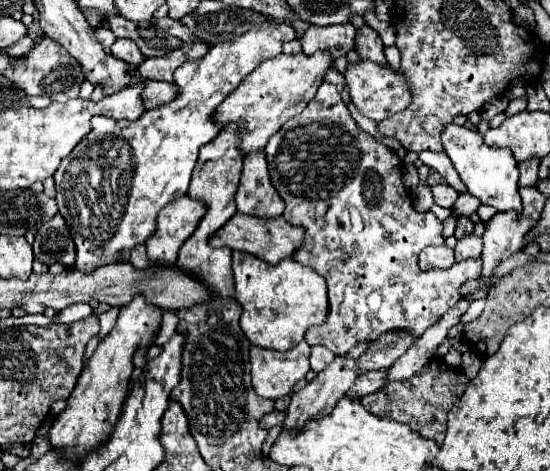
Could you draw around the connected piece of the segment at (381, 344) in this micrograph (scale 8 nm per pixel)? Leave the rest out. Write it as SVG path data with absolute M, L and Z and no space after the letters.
M392 331L384 333L378 341L374 341L366 353L358 359L360 373L366 371L378 371L378 369L388 369L410 345L414 339L410 339L408 333L404 331Z

